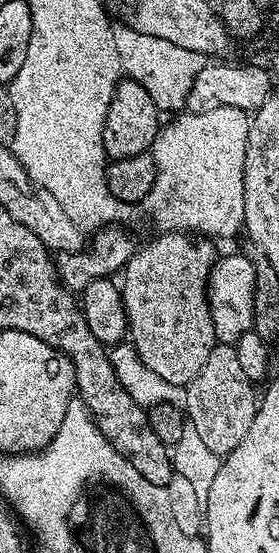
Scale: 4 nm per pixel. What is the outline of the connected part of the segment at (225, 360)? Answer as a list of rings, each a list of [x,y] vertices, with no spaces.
[[[218,343],[212,353],[208,353],[208,361],[204,361],[200,373],[186,384],[186,418],[196,429],[200,441],[204,441],[204,445],[208,445],[208,449],[219,457],[232,453],[232,449],[244,441],[260,402],[259,392],[257,395],[254,387],[255,384],[242,372],[236,349],[229,343]]]

